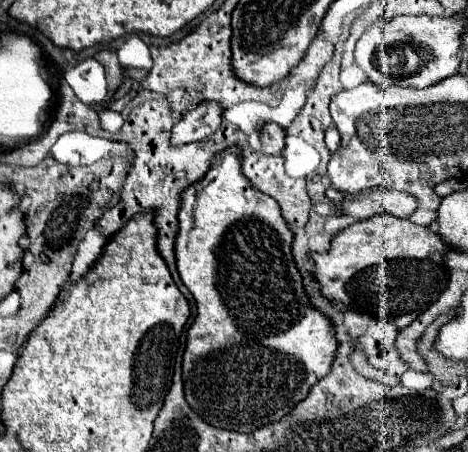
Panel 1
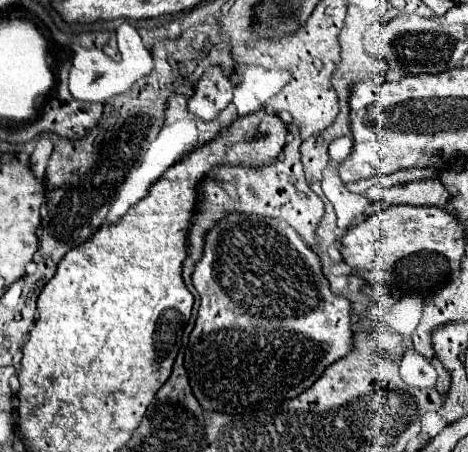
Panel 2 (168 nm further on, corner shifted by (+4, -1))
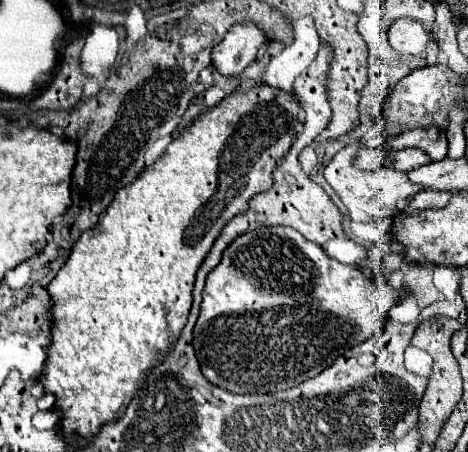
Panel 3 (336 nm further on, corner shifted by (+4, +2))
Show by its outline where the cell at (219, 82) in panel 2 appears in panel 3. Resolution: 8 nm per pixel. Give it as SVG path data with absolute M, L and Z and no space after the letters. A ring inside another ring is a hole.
M235 25L211 51L211 65L223 77L239 77L255 61L257 49L265 43L263 33L253 25Z

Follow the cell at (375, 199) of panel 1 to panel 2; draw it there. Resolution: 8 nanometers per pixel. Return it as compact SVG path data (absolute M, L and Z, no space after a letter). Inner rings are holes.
M439 178L415 180L407 184L397 184L389 190L375 186L365 192L365 196L381 202L379 208L389 208L393 204L411 204L411 206L447 206L451 194Z

